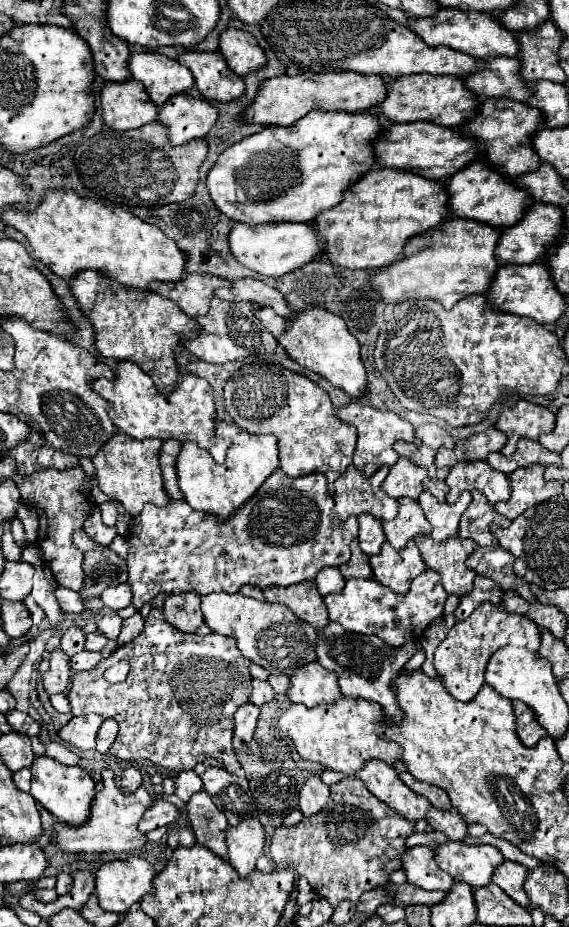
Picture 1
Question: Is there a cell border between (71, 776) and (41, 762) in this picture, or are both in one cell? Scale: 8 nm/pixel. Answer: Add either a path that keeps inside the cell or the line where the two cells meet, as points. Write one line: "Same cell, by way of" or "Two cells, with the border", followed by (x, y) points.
Same cell, by way of (71, 779), (64, 782), (55, 775)

